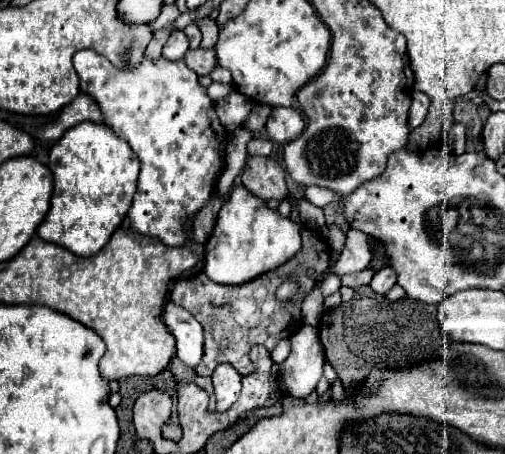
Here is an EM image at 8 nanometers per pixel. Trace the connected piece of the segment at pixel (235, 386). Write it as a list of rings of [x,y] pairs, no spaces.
[[[221,363],[215,367],[211,379],[217,395],[217,411],[225,413],[241,393],[241,375],[235,371],[233,365]]]

